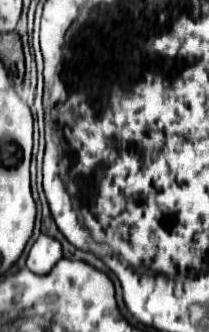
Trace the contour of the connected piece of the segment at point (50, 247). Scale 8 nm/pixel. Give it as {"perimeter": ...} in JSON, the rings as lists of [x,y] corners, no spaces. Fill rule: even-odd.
{"perimeter":[[[41,234],[35,244],[31,246],[29,250],[29,256],[27,256],[27,268],[35,274],[47,274],[55,264],[57,260],[63,256],[61,252],[61,244],[53,238],[53,236],[47,236],[47,234]]]}

